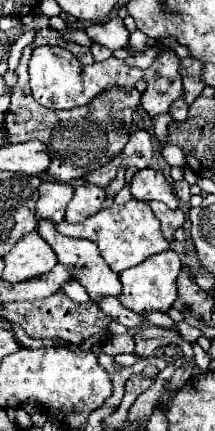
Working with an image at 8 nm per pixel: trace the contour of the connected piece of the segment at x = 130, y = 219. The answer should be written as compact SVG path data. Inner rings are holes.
M131 199L127 205L111 205L109 209L101 209L93 217L85 219L83 223L69 225L67 221L61 221L57 225L57 231L69 235L69 237L85 237L91 239L95 245L99 245L99 253L105 259L105 263L115 271L121 273L129 267L135 267L143 263L149 255L161 253L169 249L169 241L163 237L159 229L159 221L153 217L147 203Z

